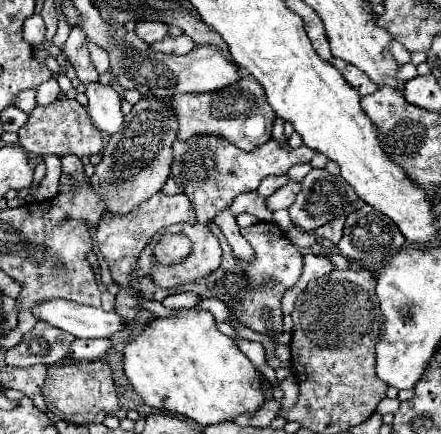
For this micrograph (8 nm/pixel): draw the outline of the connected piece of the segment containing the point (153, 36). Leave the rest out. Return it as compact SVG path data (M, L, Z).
M145 21L145 23L137 23L137 35L147 41L147 43L157 43L163 37L167 37L169 27L165 23L155 23L155 21Z

